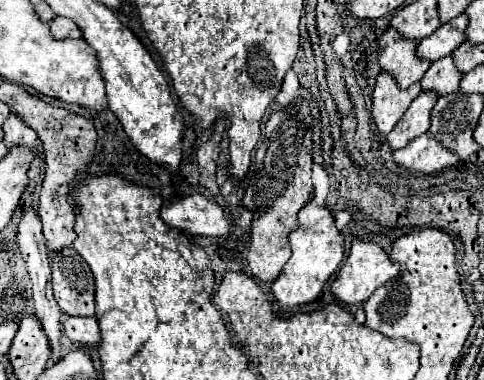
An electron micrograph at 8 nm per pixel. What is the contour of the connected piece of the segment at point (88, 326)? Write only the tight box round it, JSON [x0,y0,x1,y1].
[63,317,101,347]

